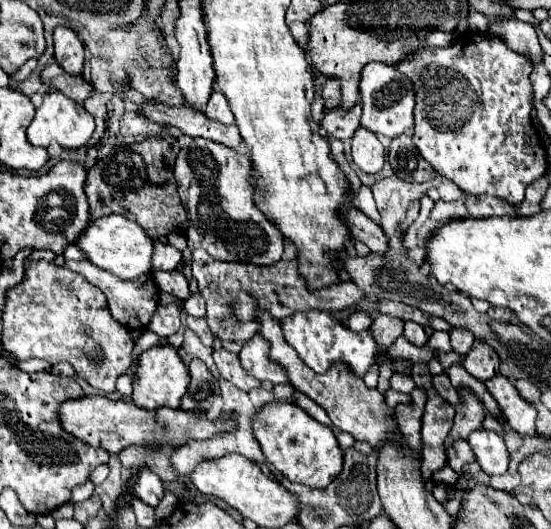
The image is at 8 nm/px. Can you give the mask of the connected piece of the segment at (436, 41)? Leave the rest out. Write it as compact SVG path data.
M433 31L427 37L427 47L445 47L453 43L453 35L451 33L441 33L441 31Z

